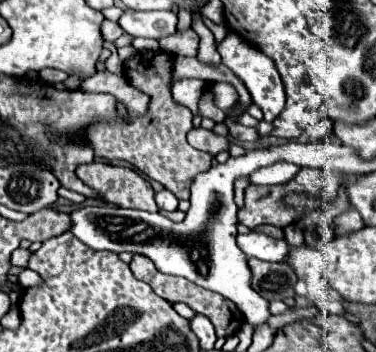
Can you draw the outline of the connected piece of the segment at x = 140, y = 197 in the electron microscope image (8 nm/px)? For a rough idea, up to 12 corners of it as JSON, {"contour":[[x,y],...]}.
{"contour":[[94,161],[76,175],[116,207],[158,211],[150,183]]}

